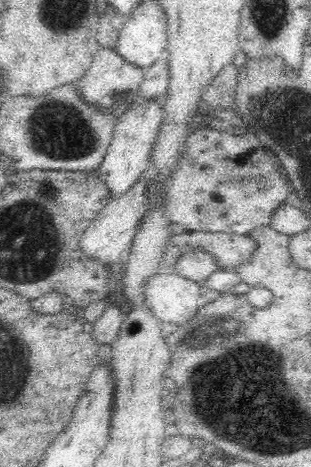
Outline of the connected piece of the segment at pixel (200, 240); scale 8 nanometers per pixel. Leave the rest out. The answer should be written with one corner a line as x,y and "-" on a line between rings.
192,231
182,235
172,234
162,257
164,270
174,270
176,263
182,259
181,255
190,249
210,254
220,269
228,269
246,264
257,246
247,235
234,233

